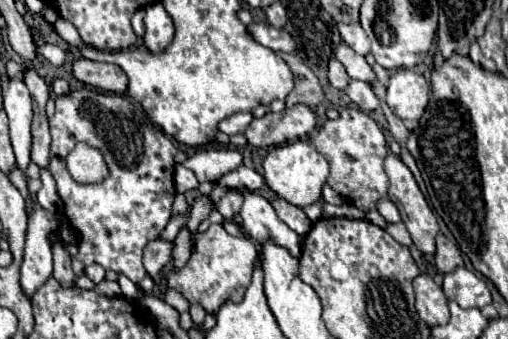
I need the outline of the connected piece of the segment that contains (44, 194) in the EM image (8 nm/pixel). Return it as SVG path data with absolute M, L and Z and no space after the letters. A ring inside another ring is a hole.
M40 169L40 181L42 181L42 189L36 195L38 203L46 211L56 211L60 207L60 197L56 193L56 183L54 183L54 179L52 179L48 169Z

